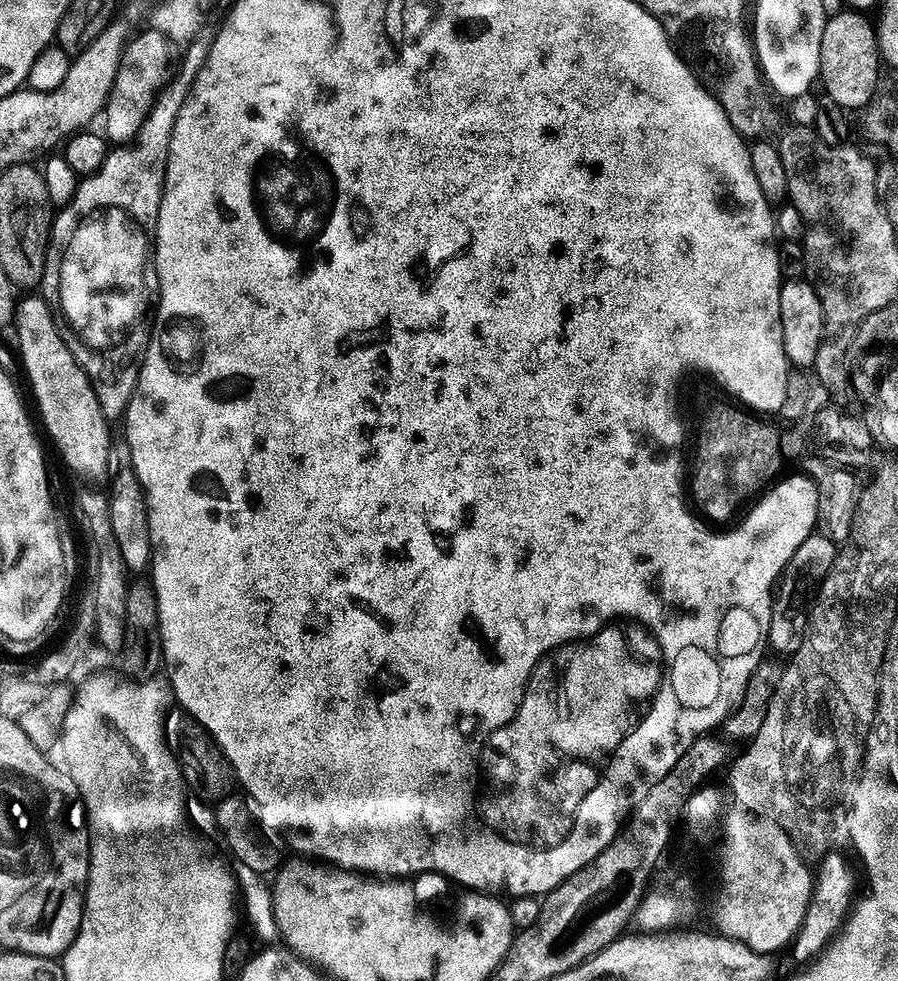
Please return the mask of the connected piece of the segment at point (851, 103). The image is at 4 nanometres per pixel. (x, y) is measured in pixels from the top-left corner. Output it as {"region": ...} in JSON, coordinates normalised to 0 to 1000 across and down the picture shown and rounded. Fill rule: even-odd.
{"region":[[[937,10],[923,15],[915,31],[912,85],[918,85],[916,97],[941,112],[958,112],[978,93],[982,54],[977,30],[955,10]]]}

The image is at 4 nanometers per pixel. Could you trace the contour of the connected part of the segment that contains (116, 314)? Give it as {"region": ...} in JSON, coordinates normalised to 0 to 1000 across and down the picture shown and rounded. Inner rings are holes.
{"region":[[[122,211],[98,223],[70,252],[66,315],[76,316],[94,347],[116,353],[127,349],[129,343],[158,318],[158,294],[165,288],[163,259],[166,260],[167,253],[160,250],[161,233],[141,219],[137,211]]]}

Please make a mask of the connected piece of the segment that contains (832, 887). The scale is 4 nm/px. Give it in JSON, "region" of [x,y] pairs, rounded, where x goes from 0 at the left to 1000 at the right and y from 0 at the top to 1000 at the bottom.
{"region":[[[928,866],[912,878],[911,884],[913,884],[913,890],[910,888],[906,893],[904,914],[898,928],[898,936],[886,950],[885,958],[883,958],[880,963],[880,971],[882,970],[882,975],[886,979],[900,979],[899,981],[908,980],[918,967],[927,961],[932,951],[939,947],[947,931],[950,929],[951,920],[949,922],[949,916],[953,913],[953,889],[944,882],[944,877],[939,871],[939,867]]]}

